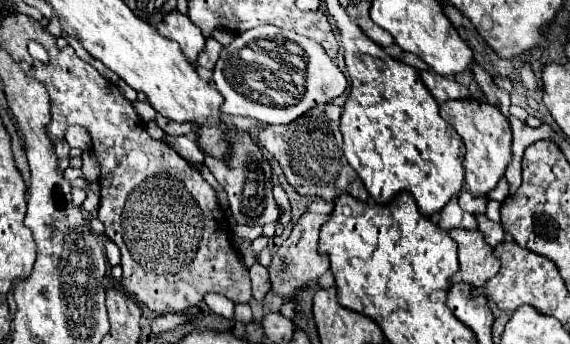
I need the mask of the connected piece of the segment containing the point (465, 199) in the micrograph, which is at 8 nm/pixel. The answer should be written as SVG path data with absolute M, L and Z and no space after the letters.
M462 192L458 196L458 204L462 206L462 210L472 212L472 214L484 214L486 212L486 202L488 202L488 198L472 196L470 192Z

